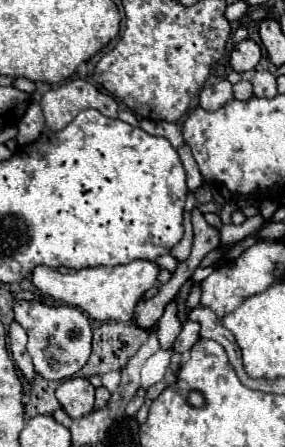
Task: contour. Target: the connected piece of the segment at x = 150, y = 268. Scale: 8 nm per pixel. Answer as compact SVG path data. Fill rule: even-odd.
M132 260L120 266L94 266L94 268L82 268L66 274L48 266L36 266L32 272L32 284L40 292L56 298L56 301L76 306L78 310L82 310L94 320L128 322L142 294L152 286L156 286L158 274L160 274L160 266L150 260Z

